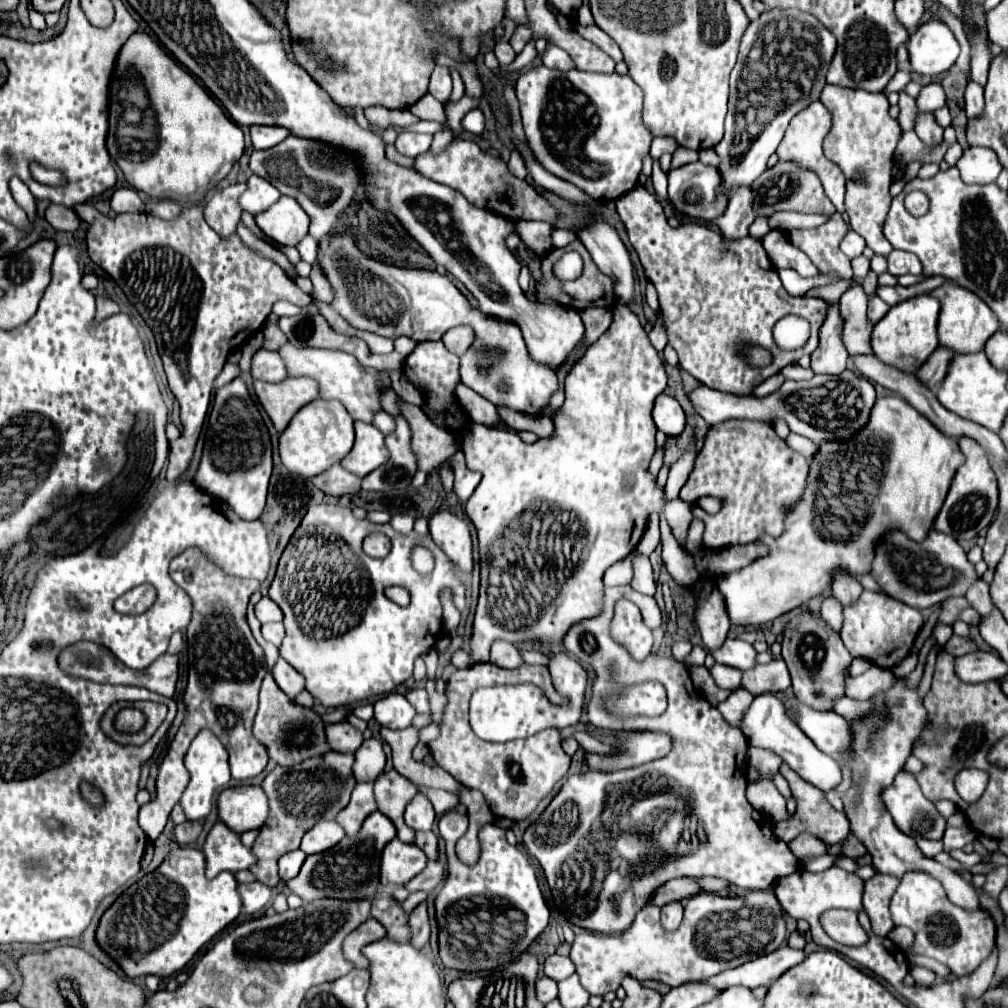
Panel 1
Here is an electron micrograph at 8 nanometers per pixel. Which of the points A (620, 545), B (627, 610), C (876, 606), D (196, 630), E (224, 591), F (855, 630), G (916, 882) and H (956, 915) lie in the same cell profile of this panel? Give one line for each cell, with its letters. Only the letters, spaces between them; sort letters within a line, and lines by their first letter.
A
B
C F
D E
G H

